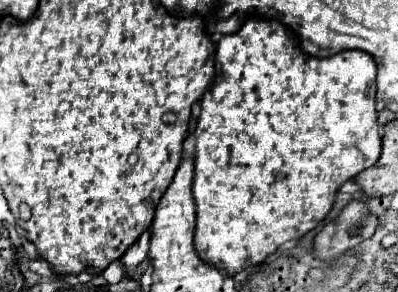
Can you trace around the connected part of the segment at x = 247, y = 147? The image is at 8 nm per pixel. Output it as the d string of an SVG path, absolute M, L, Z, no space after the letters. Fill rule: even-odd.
M247 18L239 32L223 36L217 42L215 52L215 78L211 88L201 98L201 116L195 128L195 180L193 180L193 196L197 202L197 230L195 230L195 250L199 258L217 268L225 268L227 276L235 276L251 266L263 264L281 244L291 238L301 238L311 232L331 210L335 202L337 190L359 172L369 168L379 160L381 154L381 130L377 124L377 110L375 110L375 74L377 66L375 60L361 50L343 50L339 56L329 60L317 60L307 56L293 32L289 32L281 22L275 20L261 20L261 18Z

